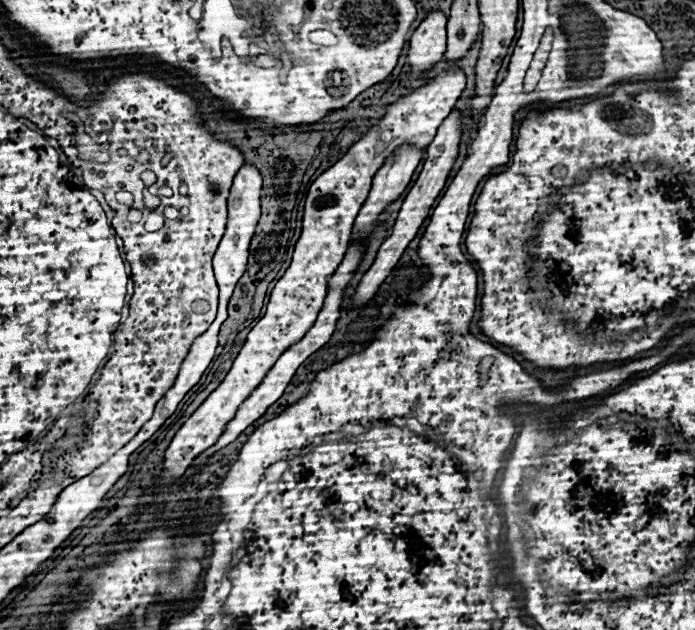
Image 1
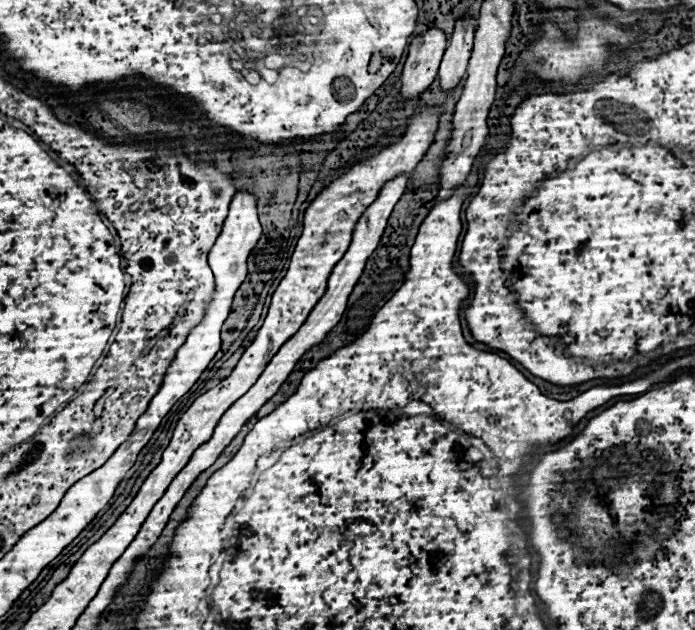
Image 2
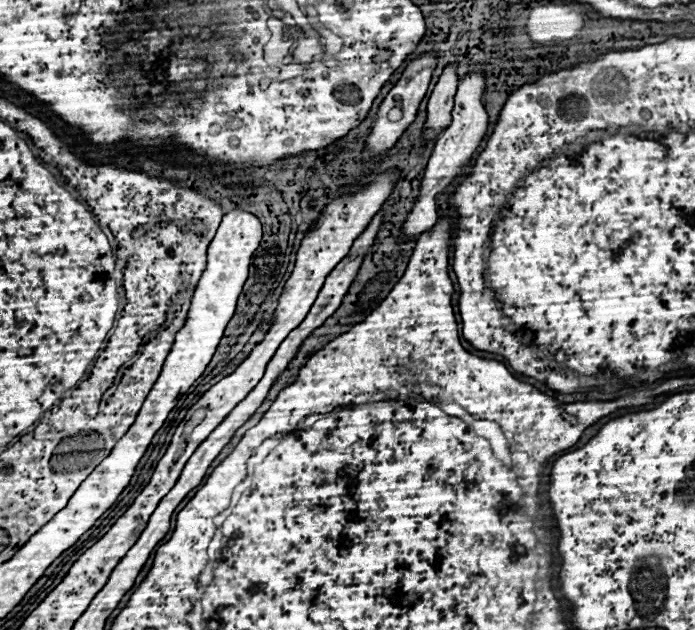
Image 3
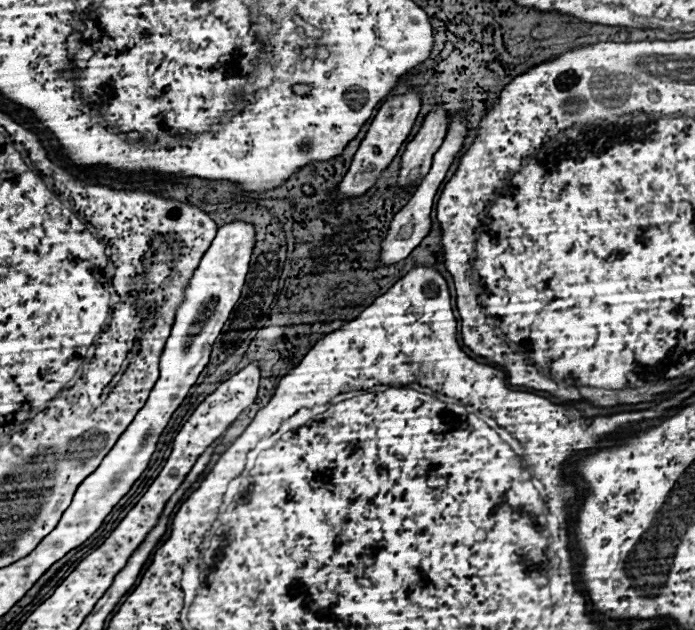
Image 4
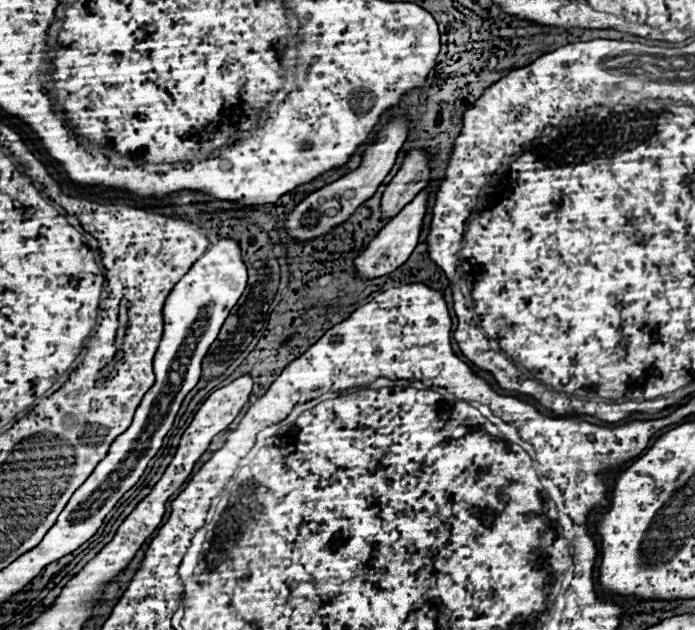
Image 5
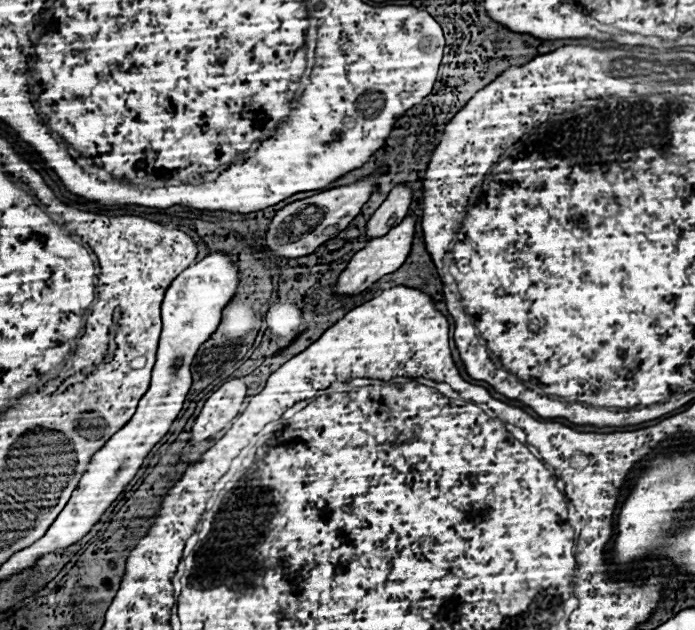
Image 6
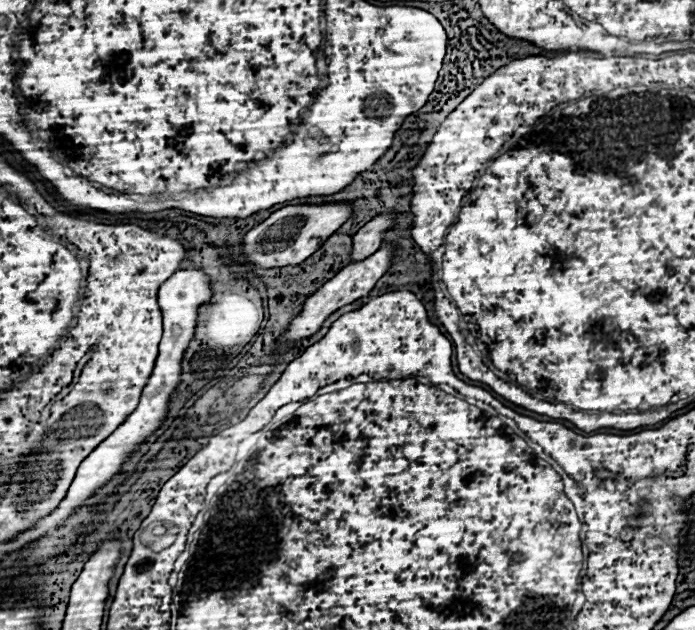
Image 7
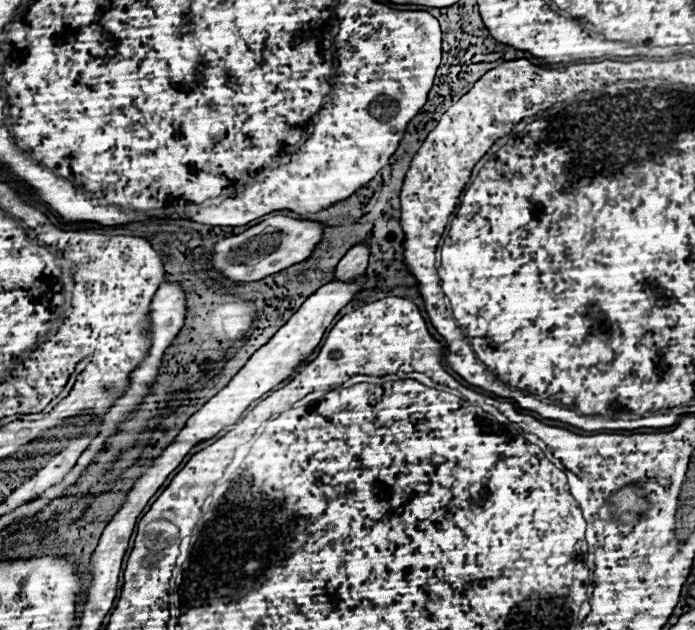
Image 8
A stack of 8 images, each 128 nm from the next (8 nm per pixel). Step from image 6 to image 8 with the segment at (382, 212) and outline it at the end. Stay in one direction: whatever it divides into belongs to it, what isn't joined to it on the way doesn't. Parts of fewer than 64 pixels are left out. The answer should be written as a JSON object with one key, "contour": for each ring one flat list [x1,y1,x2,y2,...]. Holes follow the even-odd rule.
{"contour":[[366,242,352,246,352,250,348,250,348,254,340,260,336,268,336,280,352,282,360,274,364,274,368,266,368,256,370,256,370,246]]}

